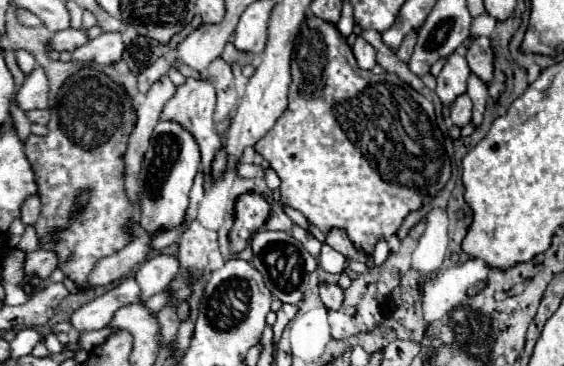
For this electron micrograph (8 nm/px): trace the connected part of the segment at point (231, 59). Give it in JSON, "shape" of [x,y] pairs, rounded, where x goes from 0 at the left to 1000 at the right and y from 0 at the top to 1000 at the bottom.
{"shape":[[[404,117],[401,123],[401,134],[397,134],[397,145],[394,145],[394,161],[401,167],[401,172],[429,172],[429,167],[440,167],[447,150],[443,145],[422,145],[422,134],[415,134],[415,123],[411,117]]]}

